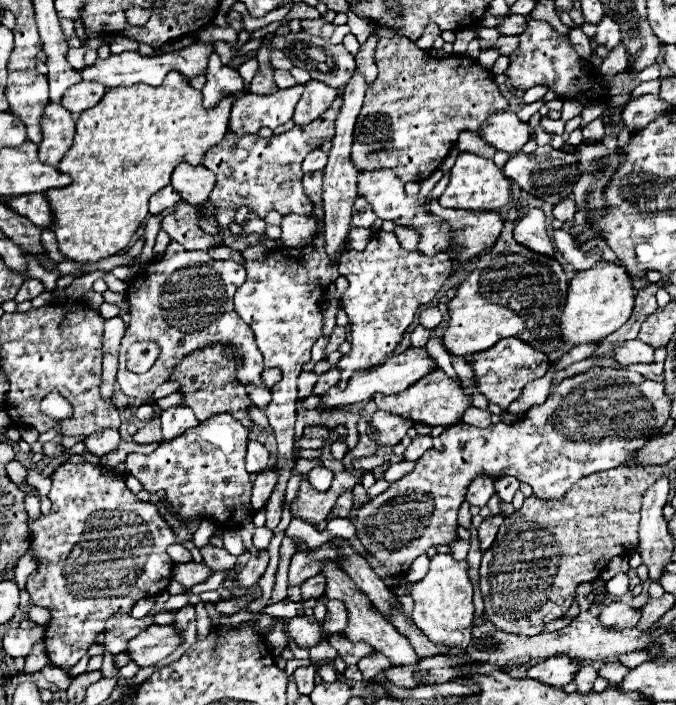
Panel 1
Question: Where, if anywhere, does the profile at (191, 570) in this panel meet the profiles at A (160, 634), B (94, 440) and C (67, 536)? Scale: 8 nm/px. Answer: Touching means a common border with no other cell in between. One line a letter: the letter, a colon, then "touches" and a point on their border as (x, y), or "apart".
A: apart
B: apart
C: touches (171, 571)

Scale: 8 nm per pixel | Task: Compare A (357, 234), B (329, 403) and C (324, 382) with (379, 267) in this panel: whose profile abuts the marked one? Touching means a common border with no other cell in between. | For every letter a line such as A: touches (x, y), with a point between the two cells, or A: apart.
A: touches (364, 247)
B: touches (364, 370)
C: touches (340, 373)

